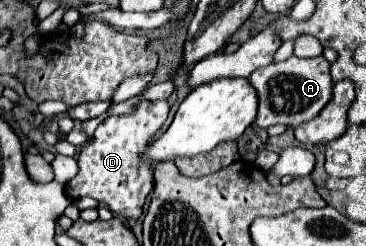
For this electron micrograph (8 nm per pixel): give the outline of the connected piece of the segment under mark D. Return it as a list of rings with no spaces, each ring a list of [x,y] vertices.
[[[167,100],[139,102],[129,114],[113,114],[107,116],[93,136],[79,148],[77,164],[79,172],[65,184],[65,192],[71,200],[79,198],[95,198],[105,204],[111,212],[123,218],[139,218],[143,212],[143,204],[147,194],[153,188],[153,170],[151,166],[139,166],[137,154],[151,142],[151,136],[163,126],[169,114]]]

